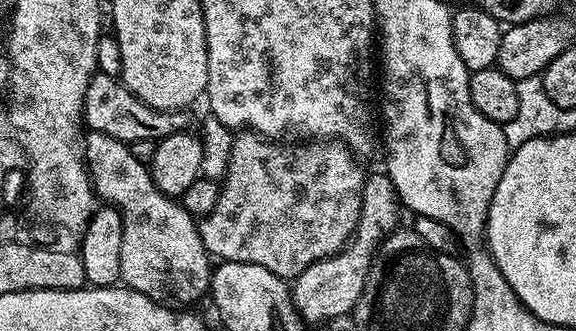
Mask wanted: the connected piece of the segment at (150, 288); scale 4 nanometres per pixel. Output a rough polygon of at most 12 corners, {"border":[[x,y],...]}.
{"border":[[89,131],[98,200],[121,213],[120,282],[166,305],[211,287],[195,216],[130,144]]}

